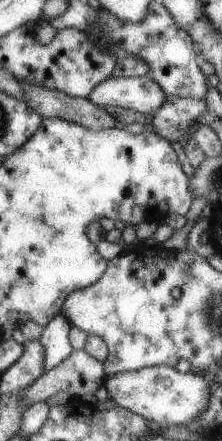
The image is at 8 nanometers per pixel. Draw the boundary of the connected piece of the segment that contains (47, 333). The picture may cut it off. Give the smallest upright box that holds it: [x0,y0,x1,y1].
[38,311,72,371]

